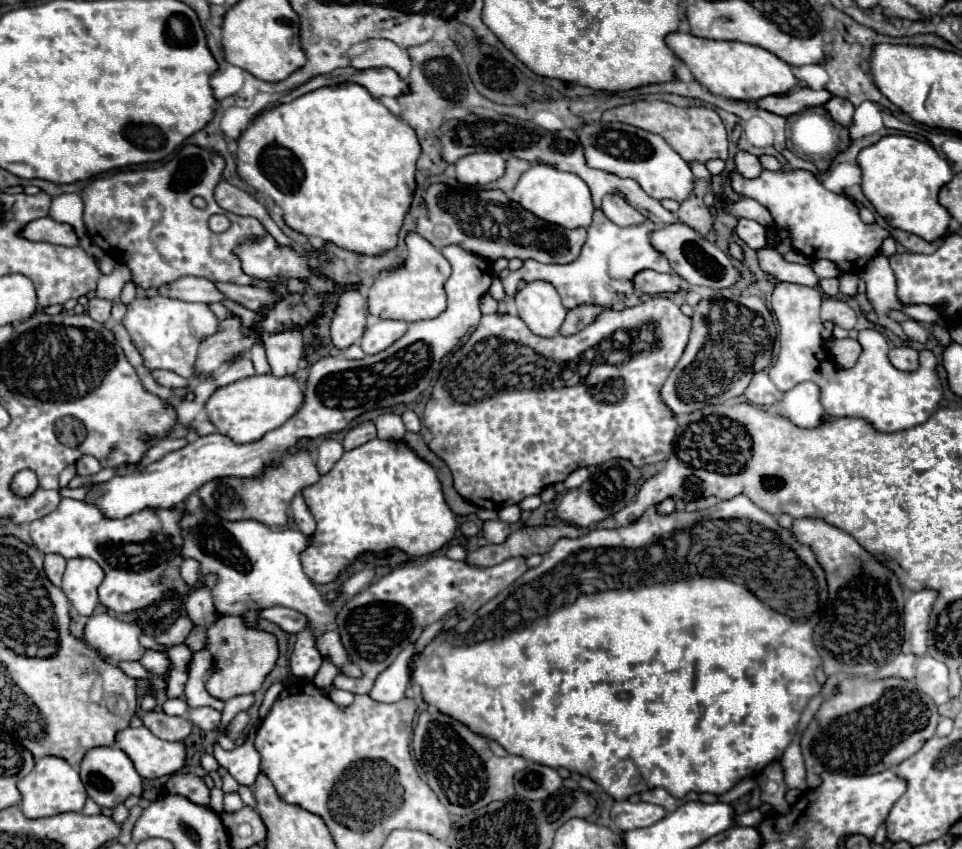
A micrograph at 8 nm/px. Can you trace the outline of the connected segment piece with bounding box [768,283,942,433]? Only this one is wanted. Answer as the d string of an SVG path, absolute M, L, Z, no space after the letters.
M778 283L772 293L772 311L780 325L780 353L776 363L768 369L770 379L782 393L790 391L798 383L812 381L818 385L820 401L830 417L860 417L870 421L878 431L884 433L902 431L924 423L942 399L942 385L936 375L934 355L930 351L922 351L920 367L916 371L906 373L896 369L888 359L890 345L878 331L874 331L875 328L883 327L867 320L855 297L851 299L854 299L854 311L859 322L865 322L865 325L855 328L866 328L868 331L858 333L862 355L858 357L856 365L852 369L838 369L826 347L822 345L822 291L818 287L804 287L796 283Z

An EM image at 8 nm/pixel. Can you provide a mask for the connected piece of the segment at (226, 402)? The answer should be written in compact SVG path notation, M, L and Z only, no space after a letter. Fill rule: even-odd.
M254 375L240 381L234 381L226 387L218 387L206 401L208 421L216 425L218 433L230 437L236 445L252 443L262 439L268 431L284 425L304 401L302 385L292 377L274 377L274 375Z

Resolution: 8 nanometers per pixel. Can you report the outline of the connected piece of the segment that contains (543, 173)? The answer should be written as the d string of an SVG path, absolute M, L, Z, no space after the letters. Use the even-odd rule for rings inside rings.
M534 163L520 177L518 185L510 193L510 199L520 203L522 207L528 207L528 211L532 211L536 217L548 223L556 223L560 227L576 229L576 227L588 227L592 223L594 205L592 205L588 185L578 175L556 171L554 167L548 167L544 163Z

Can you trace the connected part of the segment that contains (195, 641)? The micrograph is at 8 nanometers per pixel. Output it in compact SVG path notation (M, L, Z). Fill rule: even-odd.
M194 625L190 631L188 637L186 638L185 644L188 645L192 654L196 653L200 649L205 648L207 636L206 628L198 625Z

